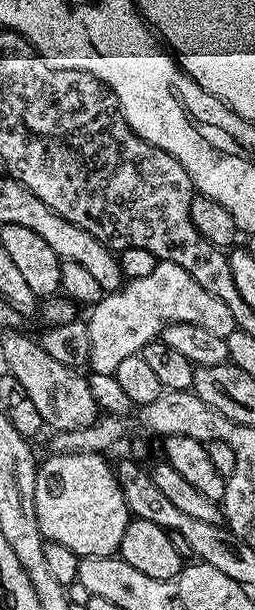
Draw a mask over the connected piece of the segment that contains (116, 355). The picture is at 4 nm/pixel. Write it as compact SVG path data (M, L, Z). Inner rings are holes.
M167 261L157 262L146 277L127 280L119 291L109 291L99 303L91 304L86 322L89 329L87 366L95 373L115 375L118 361L139 353L148 343L157 342L158 336L169 323L189 323L206 329L210 335L228 336L236 330L234 313L206 293L182 265Z

